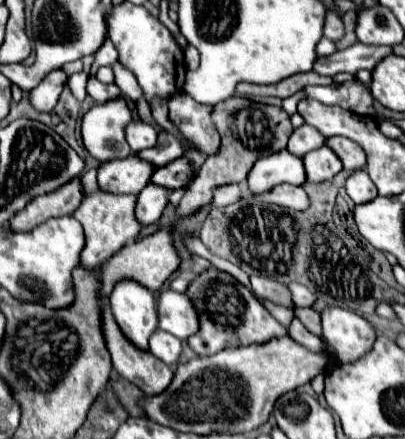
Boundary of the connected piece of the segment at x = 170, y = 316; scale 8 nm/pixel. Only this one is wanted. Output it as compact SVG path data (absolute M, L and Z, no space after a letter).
M170 289L160 291L158 295L158 327L172 333L178 339L186 339L196 333L196 309L192 309L192 301L184 297L184 293L174 293Z

